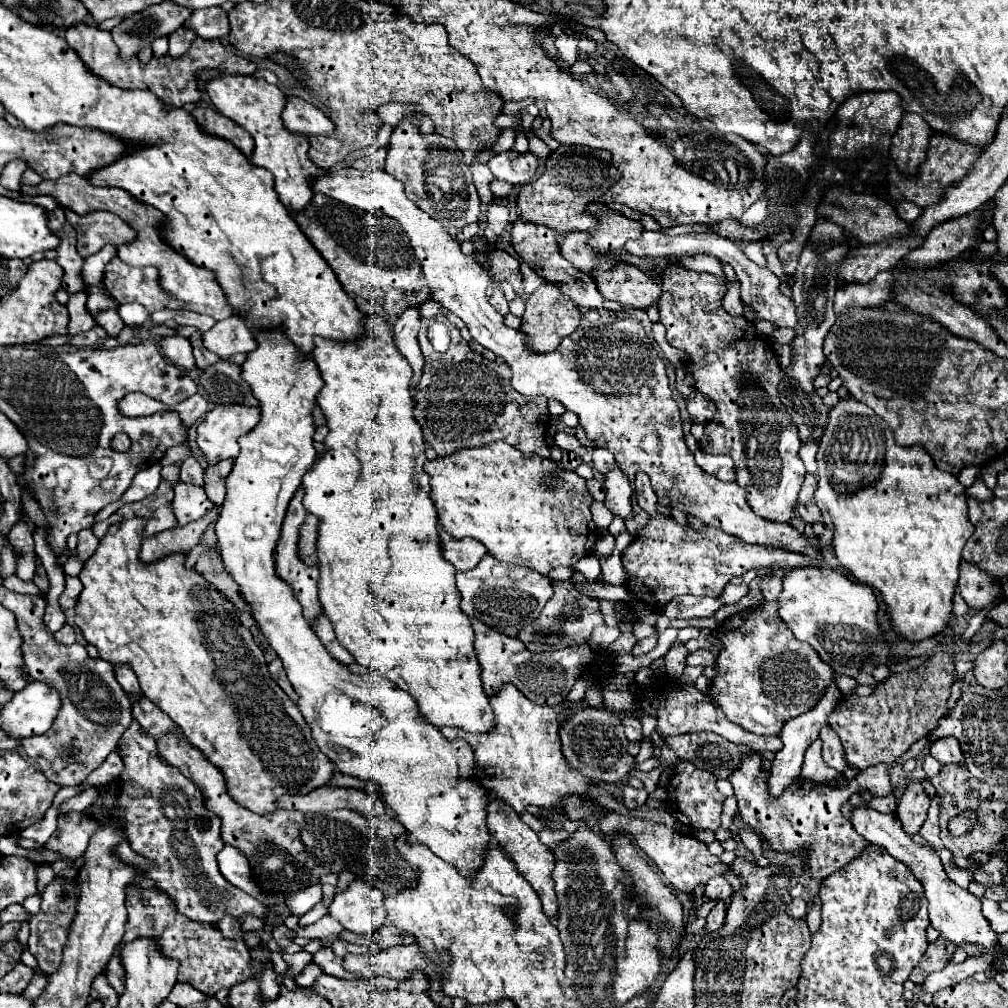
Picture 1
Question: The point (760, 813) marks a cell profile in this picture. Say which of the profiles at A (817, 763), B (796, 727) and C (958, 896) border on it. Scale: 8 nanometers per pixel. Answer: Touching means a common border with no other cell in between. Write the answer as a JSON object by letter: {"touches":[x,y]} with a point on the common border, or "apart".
{"A":{"touches":[810,780]},"B":{"touches":[783,789]},"C":{"touches":[856,831]}}

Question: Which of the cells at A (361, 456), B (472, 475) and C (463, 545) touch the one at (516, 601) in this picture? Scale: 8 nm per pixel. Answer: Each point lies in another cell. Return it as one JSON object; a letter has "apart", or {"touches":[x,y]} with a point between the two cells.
{"A":{"touches":[460,597]},"B":{"touches":[516,564]},"C":{"touches":[474,566]}}

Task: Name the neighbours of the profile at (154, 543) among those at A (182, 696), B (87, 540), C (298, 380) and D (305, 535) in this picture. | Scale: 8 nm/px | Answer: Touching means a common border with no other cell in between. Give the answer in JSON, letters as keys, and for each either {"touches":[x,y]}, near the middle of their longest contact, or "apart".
{"A":{"touches":[157,559]},"B":"apart","C":{"touches":[217,514]},"D":"apart"}

